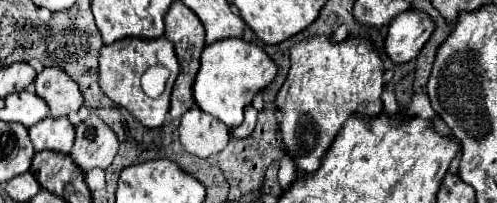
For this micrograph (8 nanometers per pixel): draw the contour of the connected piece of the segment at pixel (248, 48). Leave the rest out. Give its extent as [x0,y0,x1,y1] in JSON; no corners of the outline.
[194,39,276,127]

